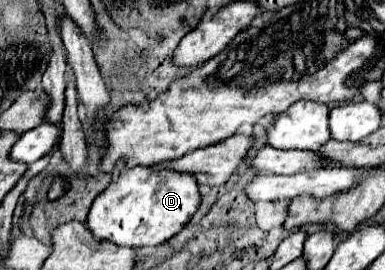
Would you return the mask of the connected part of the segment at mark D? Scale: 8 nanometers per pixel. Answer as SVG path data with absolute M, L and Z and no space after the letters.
M122 167L118 181L112 181L110 187L100 193L86 219L86 227L96 239L104 239L124 247L146 247L160 245L174 237L198 211L200 191L192 175L176 171L154 171L142 167Z

